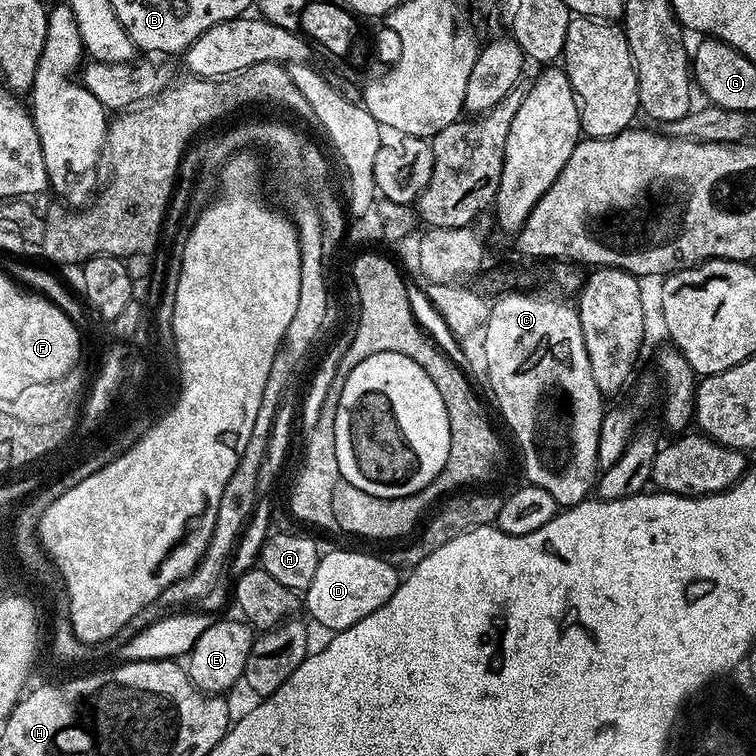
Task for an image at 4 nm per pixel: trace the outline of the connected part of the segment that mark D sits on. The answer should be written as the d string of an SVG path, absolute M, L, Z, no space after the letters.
M325 551L320 557L320 565L314 574L314 582L306 589L306 608L308 612L324 628L332 628L333 633L346 630L354 626L354 622L362 622L366 614L374 614L378 606L382 606L396 593L402 576L397 569L388 565L383 555L371 556L368 552L328 552Z

